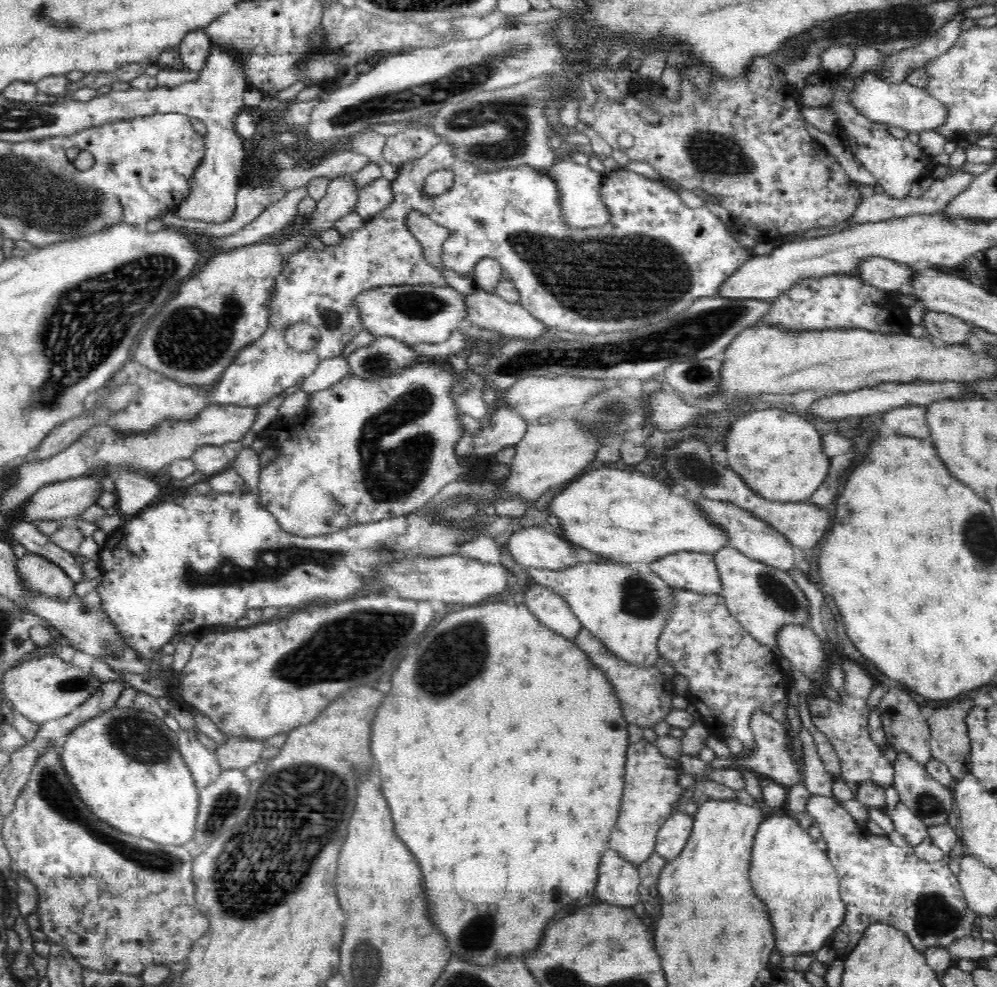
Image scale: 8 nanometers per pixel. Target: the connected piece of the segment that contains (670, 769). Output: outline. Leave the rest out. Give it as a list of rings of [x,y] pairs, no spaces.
[[[646,739],[632,743],[626,756],[626,784],[622,796],[622,810],[614,830],[610,832],[610,848],[624,859],[640,865],[650,858],[656,846],[656,832],[668,820],[673,807],[682,796],[682,786],[678,784],[678,776],[682,773],[677,759],[667,757]]]

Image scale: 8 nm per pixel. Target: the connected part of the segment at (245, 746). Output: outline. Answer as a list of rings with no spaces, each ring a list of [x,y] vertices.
[[[226,736],[226,742],[217,744],[215,755],[220,763],[220,770],[246,769],[260,759],[266,750],[262,739],[242,739]]]

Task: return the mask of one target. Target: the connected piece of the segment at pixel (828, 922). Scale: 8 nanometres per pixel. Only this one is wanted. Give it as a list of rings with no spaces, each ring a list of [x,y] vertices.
[[[787,812],[783,816],[766,816],[761,821],[752,842],[750,856],[752,856],[750,858],[752,888],[756,896],[762,898],[764,904],[768,906],[770,920],[774,924],[776,948],[782,952],[782,956],[817,953],[828,943],[832,932],[840,926],[840,920],[844,920],[844,902],[840,900],[840,884],[836,880],[836,870],[830,864],[827,851],[818,849],[816,839],[811,837],[806,829],[800,827],[795,815]]]

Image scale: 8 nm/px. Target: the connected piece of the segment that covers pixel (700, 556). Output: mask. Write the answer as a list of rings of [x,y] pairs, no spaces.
[[[683,551],[661,557],[649,568],[674,589],[700,595],[720,595],[720,573],[713,558],[710,554]]]

